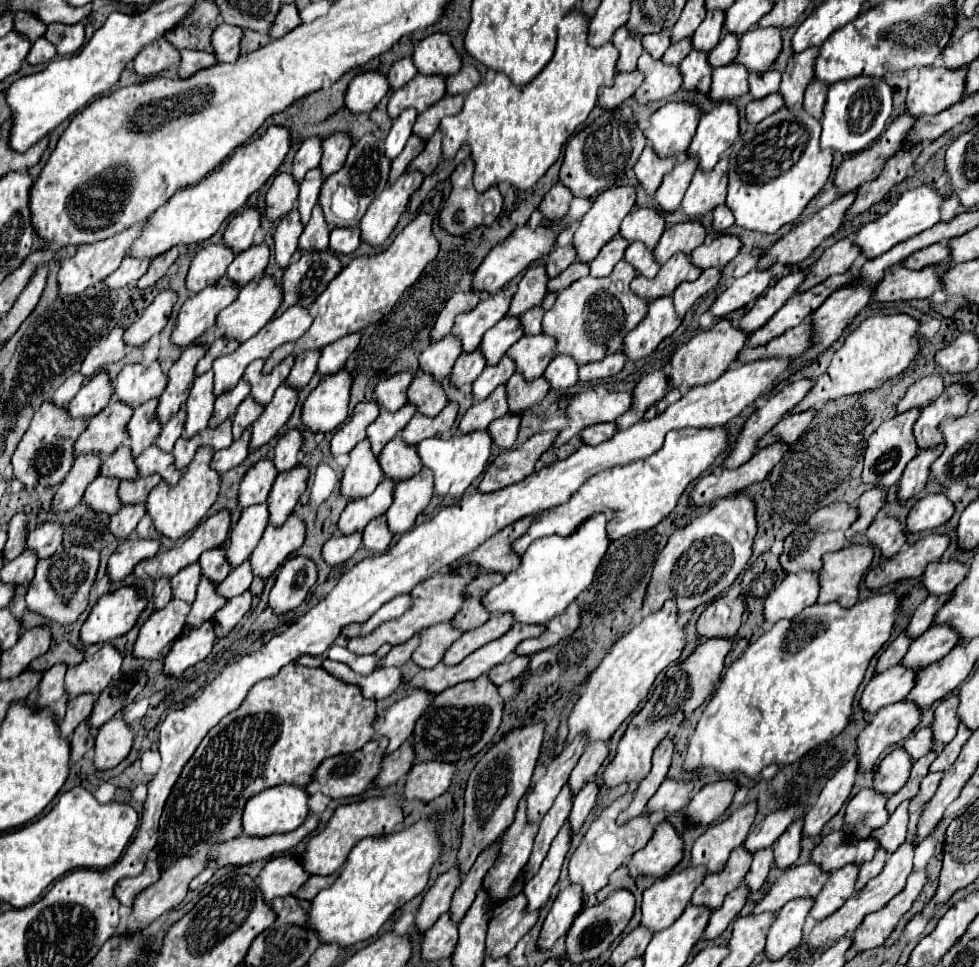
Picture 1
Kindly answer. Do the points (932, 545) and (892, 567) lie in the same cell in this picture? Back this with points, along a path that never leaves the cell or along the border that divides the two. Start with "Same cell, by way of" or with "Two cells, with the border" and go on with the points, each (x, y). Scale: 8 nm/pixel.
Same cell, by way of (895, 571)

